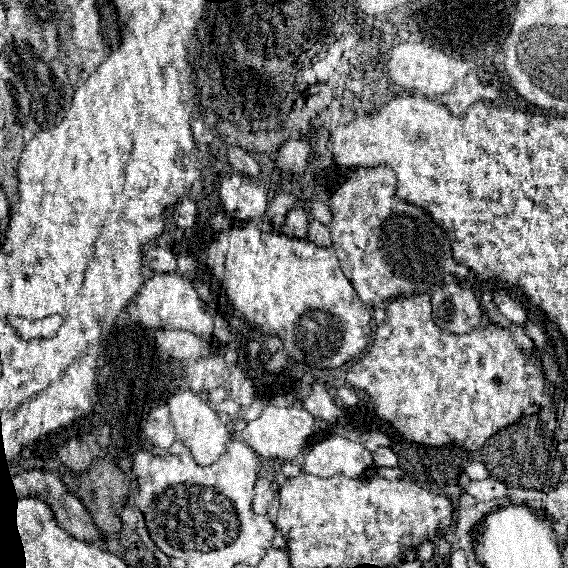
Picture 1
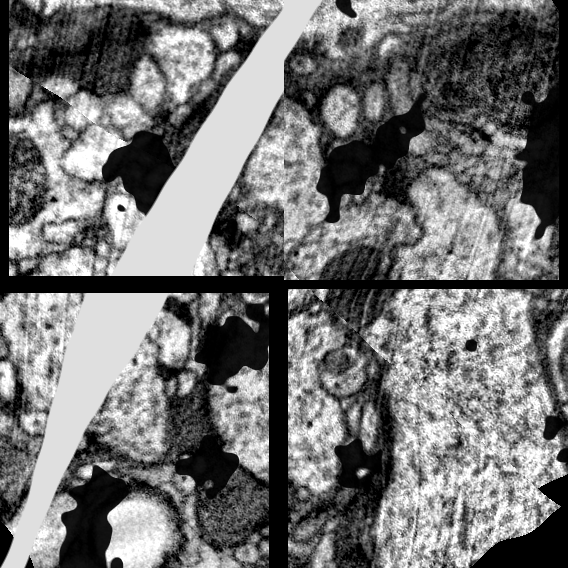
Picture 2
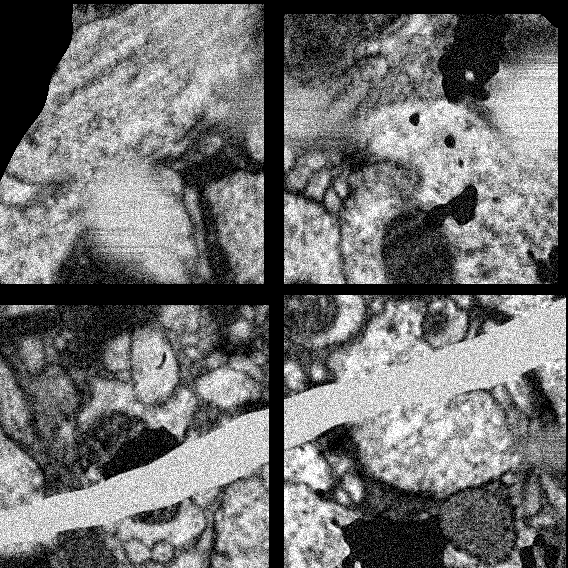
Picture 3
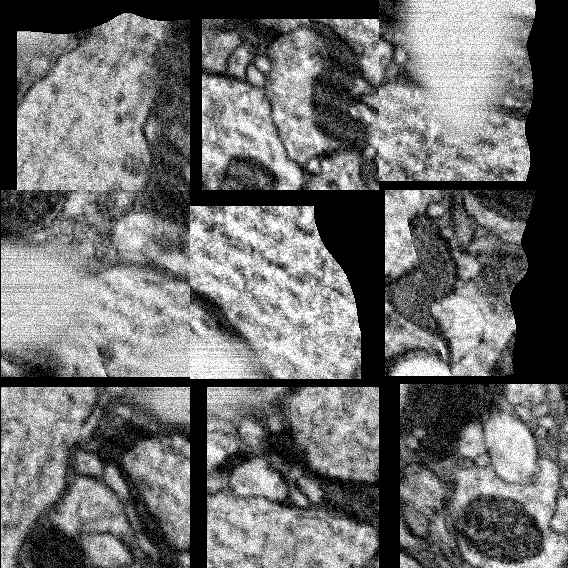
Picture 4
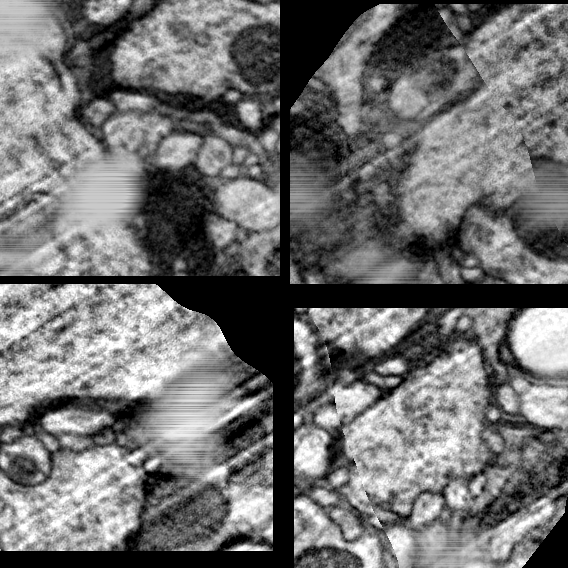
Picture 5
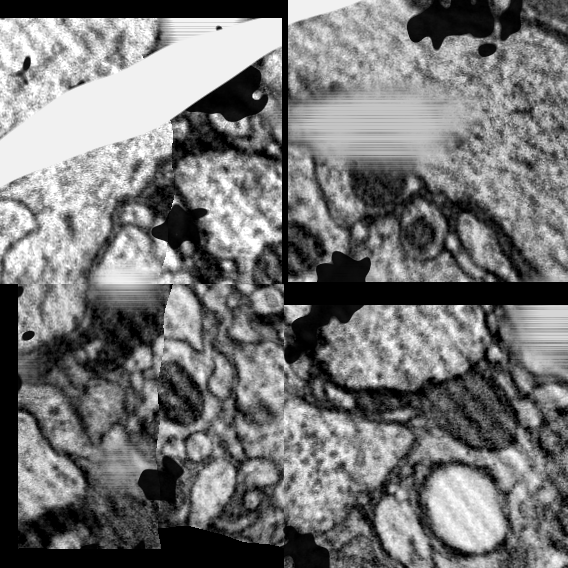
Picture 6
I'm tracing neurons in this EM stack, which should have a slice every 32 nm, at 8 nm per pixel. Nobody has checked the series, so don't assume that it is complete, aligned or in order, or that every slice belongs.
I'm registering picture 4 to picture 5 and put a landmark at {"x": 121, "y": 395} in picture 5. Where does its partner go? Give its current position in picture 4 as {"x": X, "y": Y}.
{"x": 255, "y": 349}

